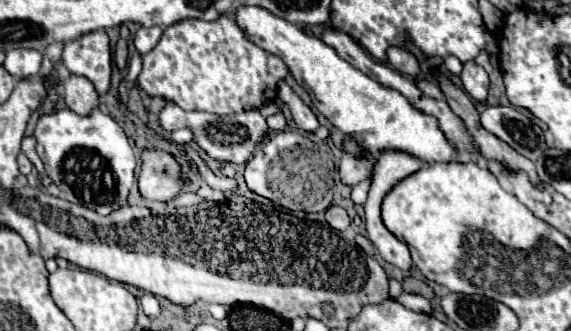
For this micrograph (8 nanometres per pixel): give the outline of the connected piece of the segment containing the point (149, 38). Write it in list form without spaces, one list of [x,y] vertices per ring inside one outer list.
[[[140,27],[134,33],[134,47],[138,49],[138,53],[148,53],[150,49],[156,47],[160,37],[162,37],[160,27]]]

